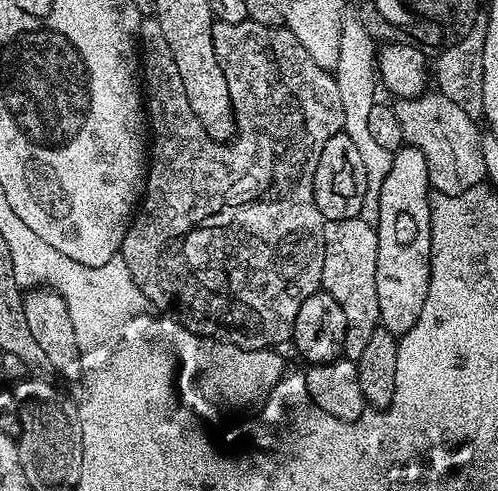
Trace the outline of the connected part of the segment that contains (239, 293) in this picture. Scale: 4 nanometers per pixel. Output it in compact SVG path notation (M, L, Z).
M143 18L142 26L138 28L138 43L140 44L140 83L144 88L144 111L148 116L148 131L152 136L152 142L148 147L146 189L136 208L136 214L131 218L130 228L126 231L120 254L123 261L128 265L128 273L132 277L132 281L136 281L140 293L145 297L147 304L149 304L151 308L157 309L162 313L169 313L179 320L189 321L190 331L202 336L204 339L219 339L222 343L231 343L245 351L265 351L267 349L277 348L279 346L277 343L282 343L285 339L287 342L287 340L293 336L296 313L300 313L300 305L304 301L308 301L310 295L315 295L322 285L322 274L324 273L324 220L320 213L320 209L314 200L314 178L316 177L316 165L320 161L320 149L324 149L324 144L328 141L328 137L332 137L342 131L342 126L344 125L344 105L340 105L340 89L336 85L333 74L325 71L320 65L316 65L316 61L312 61L312 57L308 57L307 51L304 50L304 45L300 45L300 41L296 41L296 37L290 32L289 27L285 25L281 27L269 27L268 25L254 23L250 19L245 19L242 23L215 22L214 28L212 29L212 41L216 45L216 61L220 61L220 69L224 69L224 81L228 81L228 93L232 97L232 105L234 106L234 126L236 128L236 134L234 138L229 141L213 139L200 125L198 118L192 113L192 109L188 105L188 97L184 93L184 85L180 81L180 73L176 69L173 57L170 56L168 41L164 41L164 33L160 29L157 18Z

